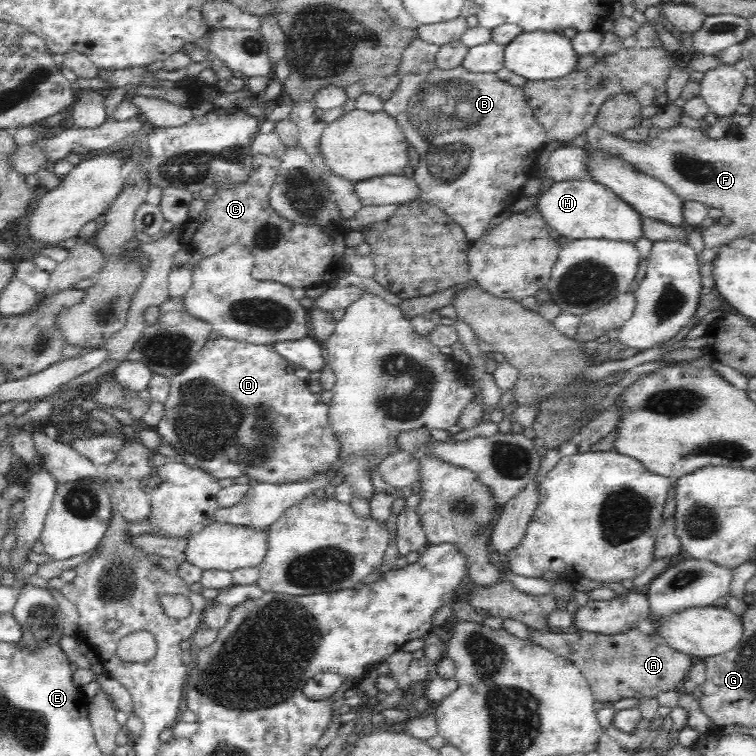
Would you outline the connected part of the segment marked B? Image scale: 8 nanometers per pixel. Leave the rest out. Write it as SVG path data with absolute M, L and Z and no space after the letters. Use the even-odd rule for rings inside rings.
M463 64L454 69L402 74L394 96L384 104L384 112L398 122L408 144L420 156L413 175L421 190L417 200L435 204L451 216L462 226L470 242L479 240L488 222L518 200L524 184L534 175L539 153L548 143L544 129L526 103L522 87L500 80L497 73L466 70Z

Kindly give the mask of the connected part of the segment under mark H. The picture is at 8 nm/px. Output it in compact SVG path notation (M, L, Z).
M592 178L554 183L539 198L536 207L548 226L570 241L610 240L636 246L644 238L642 216L638 211Z

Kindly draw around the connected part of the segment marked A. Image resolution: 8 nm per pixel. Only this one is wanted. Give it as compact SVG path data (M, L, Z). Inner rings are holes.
M637 628L627 630L620 634L598 634L580 631L575 633L552 633L548 631L528 632L528 640L535 645L551 650L560 657L571 660L581 672L581 675L590 685L596 702L618 702L622 698L642 698L642 696L656 697L659 692L672 690L682 684L687 673L694 663L694 659L687 654L678 652L666 644L664 640L659 644L648 633L644 634Z

